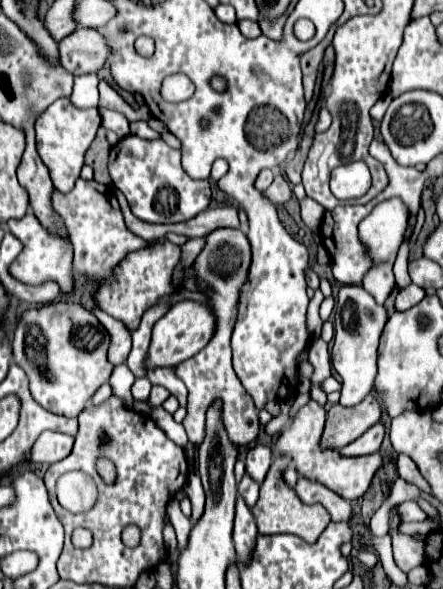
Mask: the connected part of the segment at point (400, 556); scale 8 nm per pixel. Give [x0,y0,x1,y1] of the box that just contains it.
[390,505,426,573]

